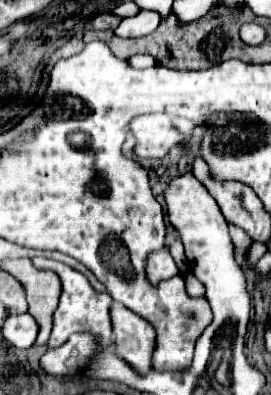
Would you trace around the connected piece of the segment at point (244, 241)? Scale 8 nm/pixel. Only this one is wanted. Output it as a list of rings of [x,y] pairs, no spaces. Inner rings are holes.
[[[229,222],[229,234],[231,234],[233,246],[235,246],[235,258],[237,258],[237,262],[241,264],[243,258],[245,258],[245,252],[249,250],[249,246],[251,246],[253,240],[249,238],[249,234],[245,234],[245,230],[241,230],[239,226],[235,226],[235,224],[231,224],[231,222]]]

